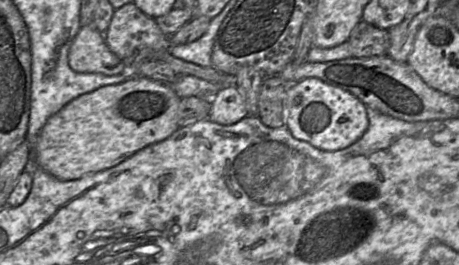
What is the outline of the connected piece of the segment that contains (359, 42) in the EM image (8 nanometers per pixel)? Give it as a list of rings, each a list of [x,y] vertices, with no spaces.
[[[360,21],[349,36],[353,57],[382,56],[388,53],[388,30],[378,28],[364,21]]]

